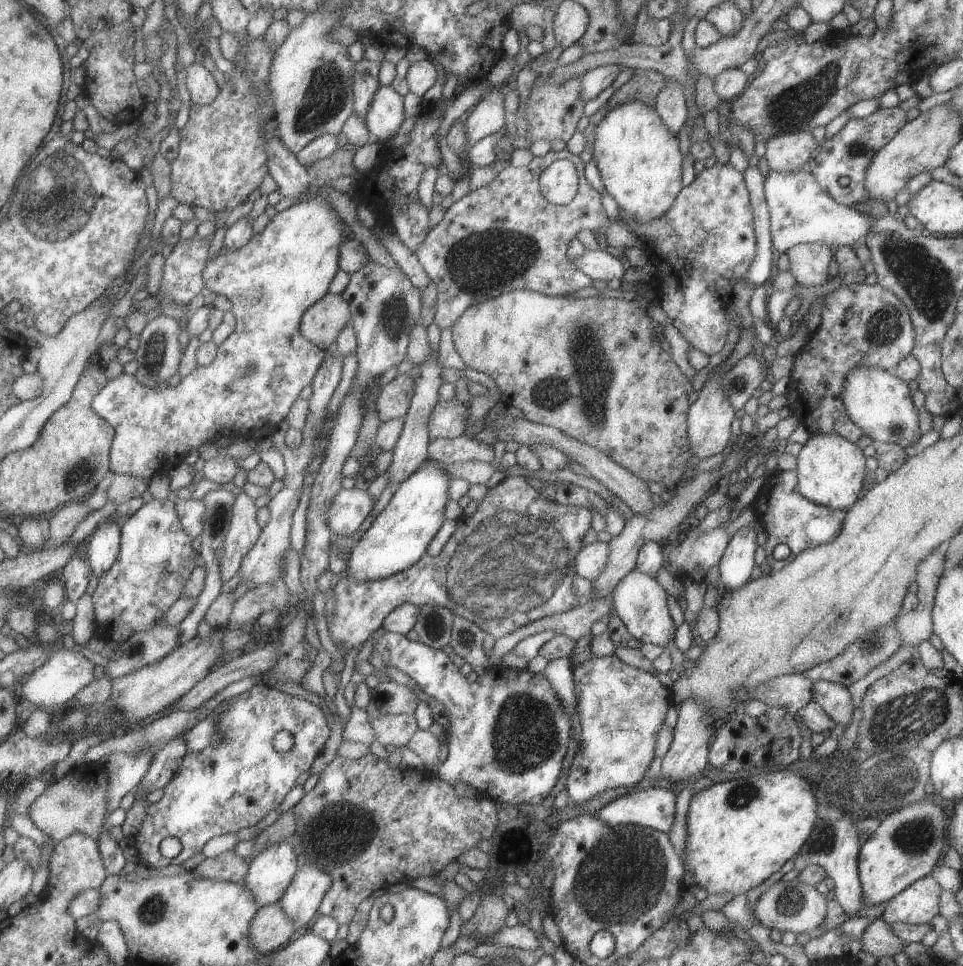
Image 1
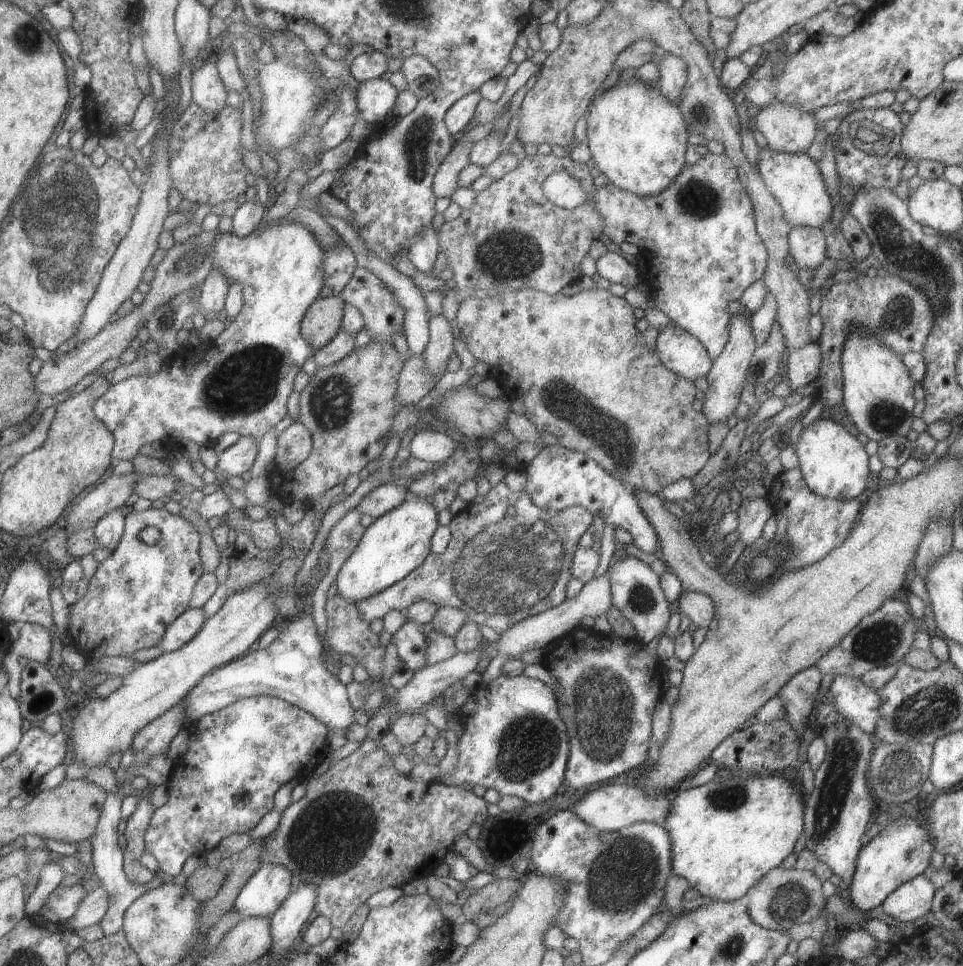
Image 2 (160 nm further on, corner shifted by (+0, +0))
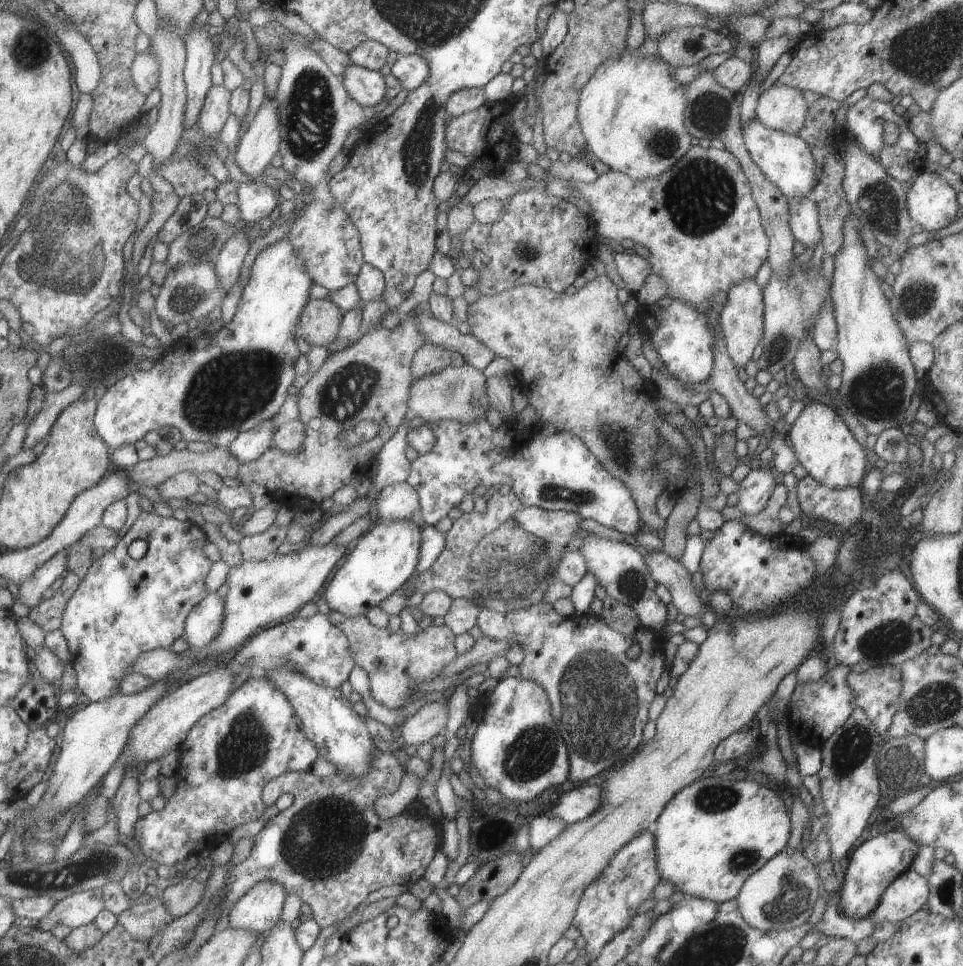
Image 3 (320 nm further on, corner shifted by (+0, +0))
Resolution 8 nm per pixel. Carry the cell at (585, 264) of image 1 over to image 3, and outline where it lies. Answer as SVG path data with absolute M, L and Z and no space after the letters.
M613 253L616 271L626 284L631 296L642 287L645 277L651 272L651 265L645 258L634 254Z

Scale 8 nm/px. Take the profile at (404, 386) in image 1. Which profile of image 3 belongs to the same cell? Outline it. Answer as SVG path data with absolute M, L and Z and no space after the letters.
M425 343L415 352L410 366L410 373L413 379L424 374L440 371L452 364L451 351L442 346Z

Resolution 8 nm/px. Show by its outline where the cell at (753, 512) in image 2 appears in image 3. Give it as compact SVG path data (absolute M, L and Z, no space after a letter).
M759 467L751 469L741 482L737 483L737 508L746 515L759 513L778 481L774 470Z

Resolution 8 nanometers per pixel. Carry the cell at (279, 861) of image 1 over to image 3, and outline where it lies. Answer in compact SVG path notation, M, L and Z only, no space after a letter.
M256 882L235 904L228 910L228 926L231 929L246 930L256 935L267 934L278 922L281 907L286 896L285 889L274 882Z

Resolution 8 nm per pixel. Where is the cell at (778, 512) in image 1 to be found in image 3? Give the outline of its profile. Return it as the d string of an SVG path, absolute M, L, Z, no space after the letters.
M806 475L796 482L796 498L807 518L819 518L848 529L861 514L860 486L829 488Z

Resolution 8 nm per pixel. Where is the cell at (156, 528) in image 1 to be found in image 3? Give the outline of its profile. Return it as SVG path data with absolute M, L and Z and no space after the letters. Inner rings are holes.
M141 511L129 530L127 530L124 536L118 540L118 543L109 551L105 551L101 557L95 559L89 565L86 574L84 574L83 578L79 581L75 592L73 592L73 594L66 600L59 628L65 642L67 643L68 651L72 658L70 663L73 670L75 670L76 691L79 694L83 694L83 696L85 696L87 700L90 700L90 702L116 695L120 692L119 684L122 678L133 673L132 666L139 654L156 649L157 647L169 647L173 644L173 641L182 634L184 620L186 619L187 614L189 614L189 611L208 594L204 578L210 569L210 564L212 562L203 552L203 547L207 542L207 537L205 536L204 531L189 520L178 521L173 517L163 518L153 513ZM137 539L146 542L147 549L141 558L133 559L129 554L127 554L127 546L129 546L133 540Z

